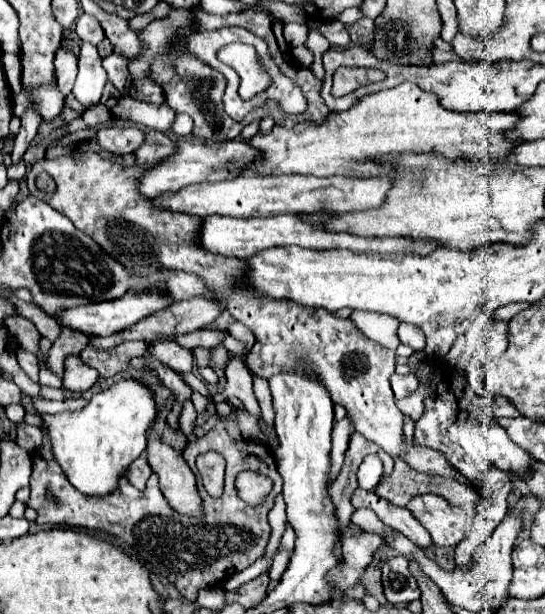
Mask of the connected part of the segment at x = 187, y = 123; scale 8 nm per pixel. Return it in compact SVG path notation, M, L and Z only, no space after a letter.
M179 113L171 129L173 129L175 135L179 135L179 137L187 137L187 135L191 133L191 129L193 129L193 119L191 119L189 115L181 115L181 113Z

